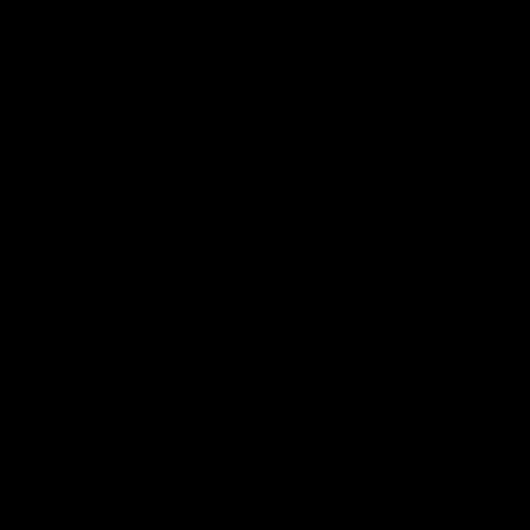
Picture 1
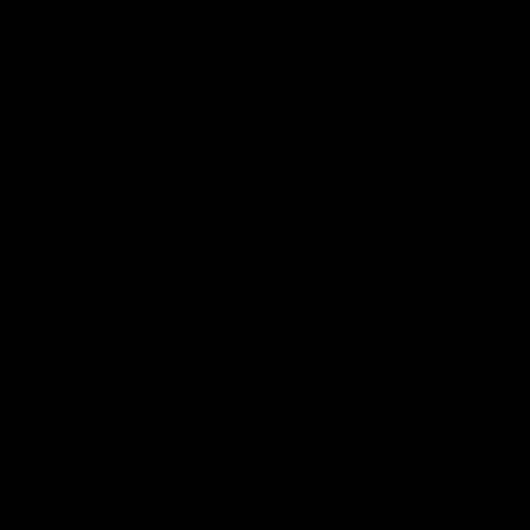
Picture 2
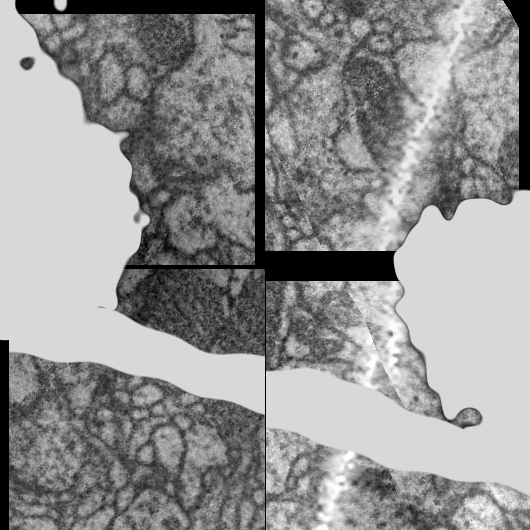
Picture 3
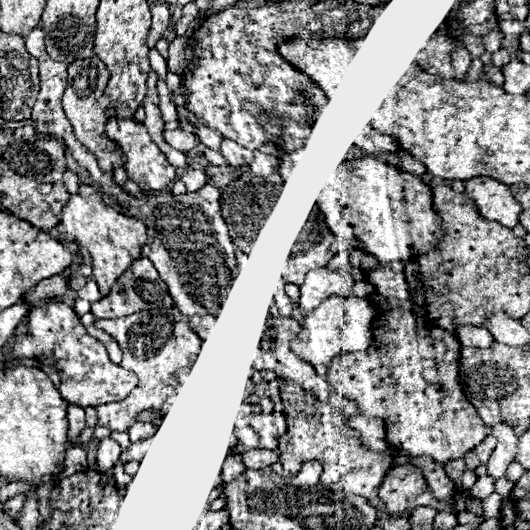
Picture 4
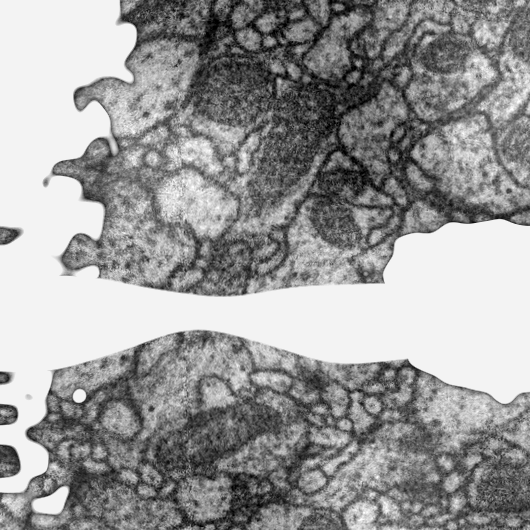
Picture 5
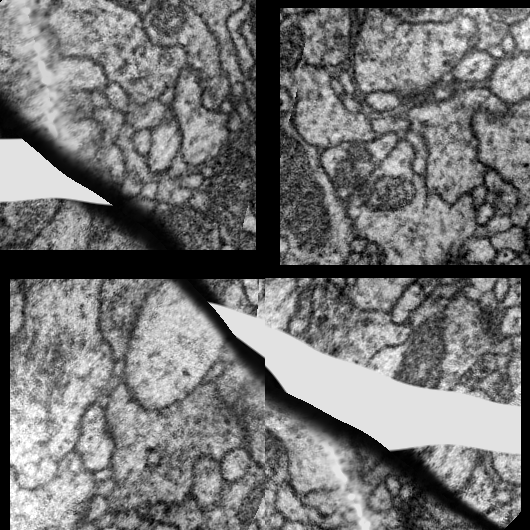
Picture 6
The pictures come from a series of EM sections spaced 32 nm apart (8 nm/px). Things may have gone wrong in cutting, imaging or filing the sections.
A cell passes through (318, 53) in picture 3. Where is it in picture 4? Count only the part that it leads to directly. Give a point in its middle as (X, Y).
(403, 488)

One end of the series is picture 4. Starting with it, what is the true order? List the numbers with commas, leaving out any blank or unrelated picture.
4, 5, 6, 3

